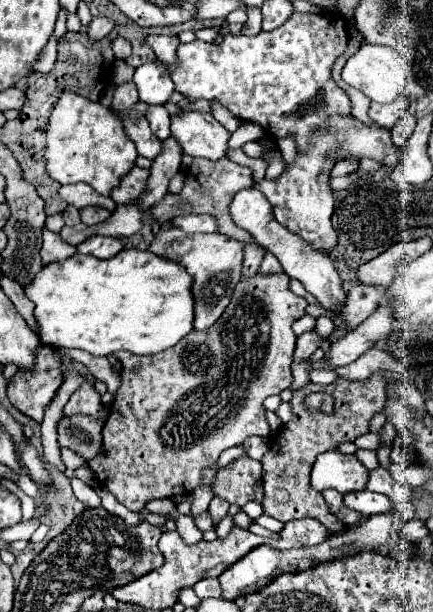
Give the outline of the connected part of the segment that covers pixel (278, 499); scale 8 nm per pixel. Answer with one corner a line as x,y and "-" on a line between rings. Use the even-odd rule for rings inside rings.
382,372
370,374
366,380
346,380
338,378
330,386
318,386
310,384
310,388
302,388
294,392
292,398
292,410
296,418
288,424
284,424
282,434
272,438
272,446
268,448
266,456
262,458
262,478
264,478
264,514
288,522
294,518
320,518
324,526
330,526
330,530
342,530
344,526
330,514
324,498
320,492
312,490
310,486
310,470
318,454
332,450
336,444
354,440
360,434
368,432
372,416
386,404
388,400
388,380
-
312,392
326,392
334,398
334,414
324,414
306,408
304,400

